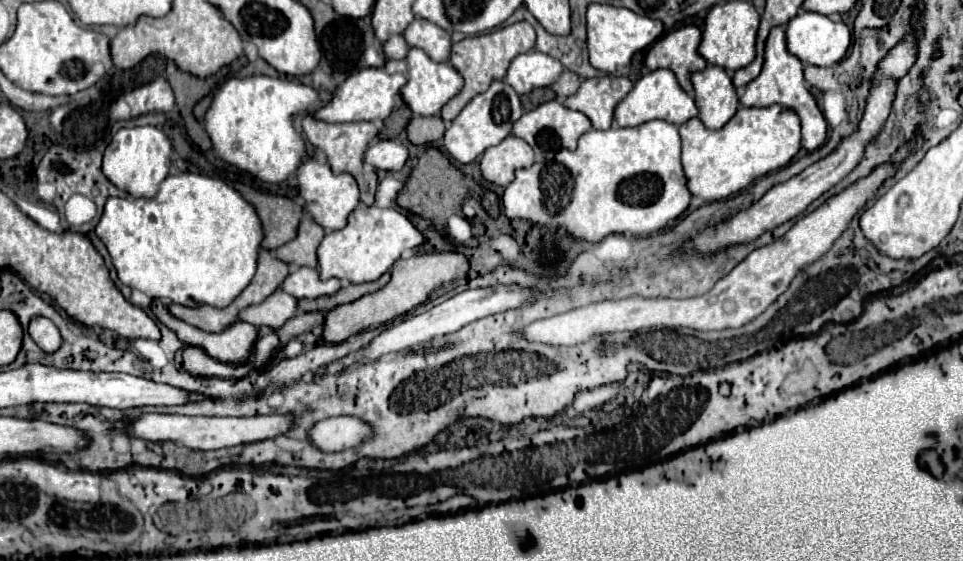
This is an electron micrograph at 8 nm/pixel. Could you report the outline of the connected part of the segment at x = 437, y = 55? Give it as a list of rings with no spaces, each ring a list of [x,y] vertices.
[[[415,18],[403,32],[409,46],[417,46],[429,54],[435,62],[447,62],[451,56],[451,34],[433,22]]]

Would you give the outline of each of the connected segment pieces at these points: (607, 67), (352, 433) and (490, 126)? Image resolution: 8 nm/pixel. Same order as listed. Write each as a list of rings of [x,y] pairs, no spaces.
[[[591,4],[587,8],[587,46],[591,66],[615,74],[619,68],[627,66],[635,52],[651,46],[663,34],[663,22],[653,20],[645,14],[635,14],[629,8],[615,8],[609,4]]]
[[[353,416],[327,418],[323,422],[317,422],[309,430],[311,446],[323,452],[341,452],[353,448],[369,436],[373,436],[371,428],[363,420]]]
[[[495,80],[487,92],[475,96],[461,114],[451,122],[451,126],[445,132],[443,146],[445,150],[461,164],[469,164],[477,160],[479,154],[483,154],[489,146],[499,144],[513,132],[513,124],[521,118],[523,108],[519,102],[517,92],[503,80]]]

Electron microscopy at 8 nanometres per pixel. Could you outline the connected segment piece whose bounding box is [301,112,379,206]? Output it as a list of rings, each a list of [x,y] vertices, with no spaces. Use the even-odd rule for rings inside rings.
[[[307,112],[301,120],[301,128],[307,136],[307,140],[315,146],[321,148],[327,154],[327,160],[331,164],[331,168],[335,170],[335,174],[339,172],[349,172],[361,190],[361,202],[371,206],[373,198],[375,198],[375,188],[377,188],[377,174],[375,172],[363,172],[363,154],[365,148],[369,144],[369,140],[373,140],[379,134],[379,128],[373,122],[351,122],[351,124],[329,124],[323,120],[317,120],[313,116],[313,112]]]

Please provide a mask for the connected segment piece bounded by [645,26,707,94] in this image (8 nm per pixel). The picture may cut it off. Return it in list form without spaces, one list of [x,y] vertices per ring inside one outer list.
[[[697,26],[677,28],[659,38],[659,42],[655,42],[655,46],[649,48],[645,56],[645,66],[649,70],[657,68],[673,70],[681,88],[687,94],[693,94],[693,84],[689,76],[697,70],[703,70],[707,64],[703,56],[697,52],[699,42],[701,42],[701,30]]]

